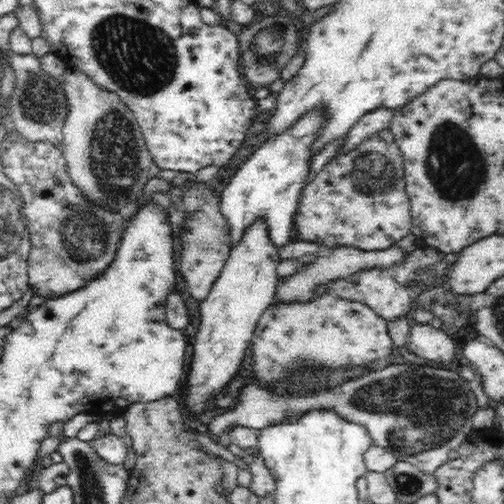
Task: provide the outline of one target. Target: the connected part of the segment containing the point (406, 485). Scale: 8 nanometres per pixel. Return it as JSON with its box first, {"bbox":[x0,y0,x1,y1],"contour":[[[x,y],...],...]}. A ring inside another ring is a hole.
{"bbox":[384,460,438,503],"contour":[[[398,460],[385,472],[384,477],[394,490],[398,503],[416,502],[418,498],[435,492],[438,487],[434,474],[422,473],[418,467]]]}

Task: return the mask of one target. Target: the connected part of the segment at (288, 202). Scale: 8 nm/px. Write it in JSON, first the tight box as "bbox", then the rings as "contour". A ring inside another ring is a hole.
{"bbox":[219,108,326,248],"contour":[[[313,108],[302,115],[288,130],[272,135],[272,140],[263,142],[255,152],[240,166],[224,188],[219,210],[228,219],[228,230],[233,244],[240,242],[248,227],[262,219],[267,223],[271,241],[279,248],[288,244],[292,218],[297,214],[300,190],[310,172],[310,146],[318,140],[322,126],[326,124],[326,108]]]}

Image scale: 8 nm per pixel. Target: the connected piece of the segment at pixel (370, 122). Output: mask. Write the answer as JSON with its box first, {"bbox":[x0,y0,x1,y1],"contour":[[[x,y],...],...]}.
{"bbox":[335,108,395,154],"contour":[[[379,108],[365,114],[344,136],[344,140],[338,145],[335,154],[344,154],[364,142],[368,135],[388,129],[395,109]]]}

